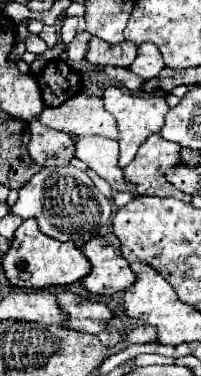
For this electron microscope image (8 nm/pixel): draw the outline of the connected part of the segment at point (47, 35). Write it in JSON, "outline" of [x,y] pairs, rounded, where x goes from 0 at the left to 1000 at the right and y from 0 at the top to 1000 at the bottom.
{"outline":[[[219,69],[209,85],[199,85],[199,101],[229,112],[239,128],[269,128],[279,112],[289,112],[289,85],[279,85],[279,69]]]}

